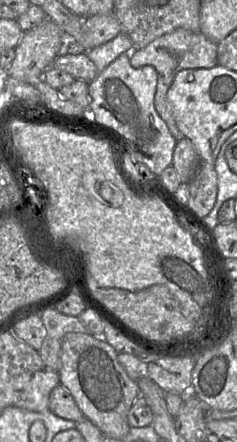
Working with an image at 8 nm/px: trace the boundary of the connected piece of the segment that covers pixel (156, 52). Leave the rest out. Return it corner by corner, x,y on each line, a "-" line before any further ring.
176,29
173,32
160,36
149,45
141,49
134,49
130,53
130,63
133,68
153,66
158,74
154,106
159,116
166,123
170,133
176,141
184,138
178,129
172,106
168,100
167,93
174,80
175,75
183,69
205,69
212,68
218,64
217,43
207,38
201,32
191,32
185,29

